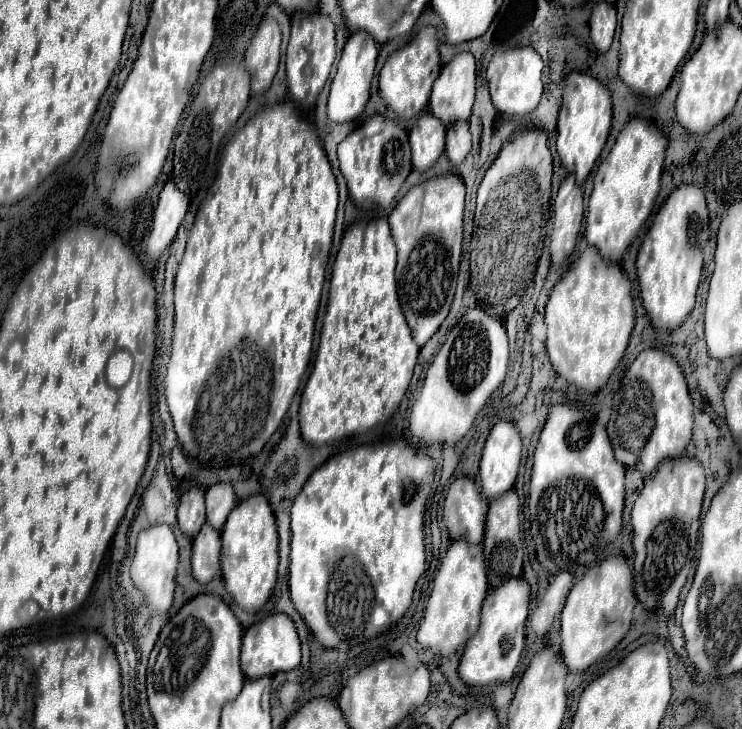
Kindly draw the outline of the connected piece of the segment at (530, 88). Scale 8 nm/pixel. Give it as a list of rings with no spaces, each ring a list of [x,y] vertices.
[[[514,47],[508,51],[496,53],[486,71],[488,89],[492,95],[494,107],[500,113],[506,113],[510,117],[524,117],[532,113],[538,107],[542,99],[542,91],[544,91],[542,67],[544,67],[542,57],[536,53],[534,47]]]

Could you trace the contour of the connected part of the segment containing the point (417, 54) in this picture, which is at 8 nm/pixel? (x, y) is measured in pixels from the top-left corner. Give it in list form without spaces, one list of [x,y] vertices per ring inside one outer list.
[[[424,27],[424,29],[420,29],[420,33],[406,47],[394,51],[386,59],[384,67],[380,69],[380,79],[378,79],[380,95],[386,101],[386,105],[400,119],[412,119],[426,107],[426,103],[430,99],[432,83],[440,75],[440,69],[442,69],[442,63],[440,63],[440,55],[438,55],[436,29]]]

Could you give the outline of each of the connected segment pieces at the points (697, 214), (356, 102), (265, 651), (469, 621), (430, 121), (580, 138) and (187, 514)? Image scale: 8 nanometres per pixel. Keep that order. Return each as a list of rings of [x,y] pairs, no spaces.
[[[676,187],[662,209],[656,213],[650,231],[646,233],[638,259],[638,281],[644,309],[652,325],[660,331],[678,329],[694,309],[696,289],[704,267],[704,245],[708,241],[708,207],[700,187]]]
[[[358,31],[346,41],[344,53],[336,67],[336,77],[330,85],[330,97],[328,97],[328,119],[330,121],[348,123],[364,113],[364,107],[370,99],[370,83],[372,83],[374,69],[376,69],[376,57],[378,57],[378,45],[368,33]]]
[[[276,613],[266,617],[264,621],[252,625],[242,639],[242,671],[248,679],[256,677],[272,677],[274,673],[280,671],[292,671],[300,663],[300,639],[296,633],[296,627],[292,619],[284,613]]]
[[[454,541],[448,547],[446,557],[442,559],[438,575],[434,579],[434,589],[430,593],[426,613],[418,629],[418,637],[416,637],[418,643],[432,649],[434,653],[440,653],[442,657],[450,657],[452,653],[462,649],[466,641],[480,627],[480,609],[486,591],[488,591],[488,579],[486,579],[482,547],[480,545],[470,547],[466,541]]]
[[[424,113],[418,117],[416,125],[410,131],[410,147],[412,147],[412,165],[418,171],[430,169],[438,157],[444,153],[444,137],[446,127],[432,113]]]
[[[578,73],[572,75],[566,81],[564,95],[562,95],[556,149],[558,149],[562,165],[570,173],[574,173],[578,185],[582,185],[586,181],[596,159],[600,157],[604,143],[608,139],[610,121],[612,121],[612,101],[610,101],[608,89],[590,75],[578,75]]]
[[[190,487],[178,505],[178,525],[184,531],[186,537],[194,539],[200,527],[206,521],[206,511],[204,511],[204,495],[206,491],[202,487]]]

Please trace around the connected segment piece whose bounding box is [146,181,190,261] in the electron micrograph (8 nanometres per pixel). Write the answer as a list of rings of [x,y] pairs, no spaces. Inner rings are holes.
[[[168,181],[160,193],[158,207],[154,211],[154,225],[148,237],[146,253],[152,261],[156,261],[174,241],[180,223],[188,211],[188,197],[176,189],[174,181]]]

